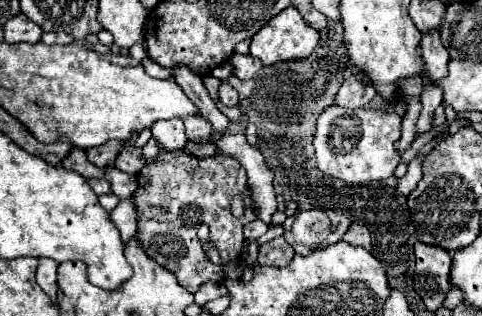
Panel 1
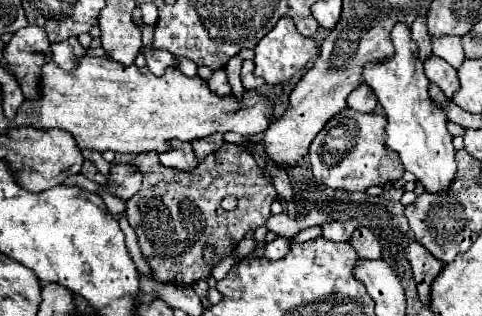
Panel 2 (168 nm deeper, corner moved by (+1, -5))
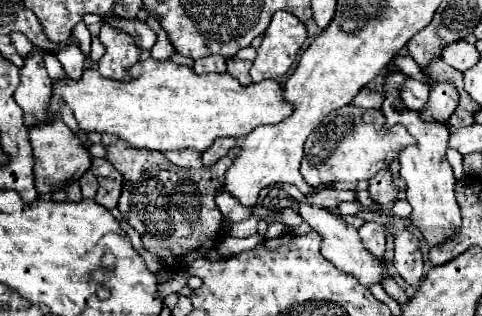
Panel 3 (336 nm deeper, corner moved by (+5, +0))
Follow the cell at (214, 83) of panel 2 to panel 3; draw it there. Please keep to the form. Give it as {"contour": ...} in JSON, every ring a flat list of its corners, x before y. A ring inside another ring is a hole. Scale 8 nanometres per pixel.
{"contour":[[210,55,210,57,202,57,194,63,194,73,204,75,204,73,226,73,226,59,218,57,218,55]]}

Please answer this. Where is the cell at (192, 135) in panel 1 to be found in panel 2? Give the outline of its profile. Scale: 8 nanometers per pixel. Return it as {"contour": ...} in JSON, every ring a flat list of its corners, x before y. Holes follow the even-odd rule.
{"contour":[[212,134,208,138,202,138,200,142,194,142,194,152,196,152,196,158,198,160,204,160,208,154,220,150,220,146,224,144,224,136,222,134]]}

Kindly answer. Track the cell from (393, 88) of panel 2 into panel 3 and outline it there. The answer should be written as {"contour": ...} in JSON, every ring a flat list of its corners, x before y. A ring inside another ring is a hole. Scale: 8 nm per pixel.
{"contour":[[388,65,384,71,384,103,382,113,386,117,384,129,392,129,394,125,404,125,408,133,416,139,414,145,406,145,400,155,400,177,408,183,406,199,412,205,412,223,422,231,428,245,442,243,446,237,454,237,456,227,460,225,460,207,454,197,454,175,452,167,446,161,446,149,448,149,448,127,438,121,426,121,422,119,422,113,416,109,398,109,396,103,400,103,400,89,404,87,404,81,408,79,406,73,402,73,396,65]]}

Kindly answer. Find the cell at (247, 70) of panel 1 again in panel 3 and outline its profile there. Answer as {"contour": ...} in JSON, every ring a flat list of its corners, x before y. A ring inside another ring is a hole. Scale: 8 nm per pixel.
{"contour":[[228,59,226,63,228,63,228,73,230,73,232,77,236,77,242,85,250,85,250,83,252,83,252,79,250,79,250,75,248,75,248,71,250,71,250,67,252,67,252,61]]}

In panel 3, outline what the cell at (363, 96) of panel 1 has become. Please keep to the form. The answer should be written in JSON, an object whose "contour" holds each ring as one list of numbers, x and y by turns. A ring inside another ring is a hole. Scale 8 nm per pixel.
{"contour":[[364,87,364,89,360,89,360,93,354,97,352,103,354,103,356,107,362,107,362,109,370,109,370,107,380,109,380,105,382,105,382,93,378,93,378,91,370,89,370,87]]}

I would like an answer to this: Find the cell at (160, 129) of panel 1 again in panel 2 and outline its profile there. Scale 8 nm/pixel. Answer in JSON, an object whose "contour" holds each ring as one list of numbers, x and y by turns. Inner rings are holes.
{"contour":[[192,144,180,146,180,150,170,150,168,154,158,154,158,156,166,168,174,168,174,170,186,170,188,172,188,170,194,170,198,166]]}

